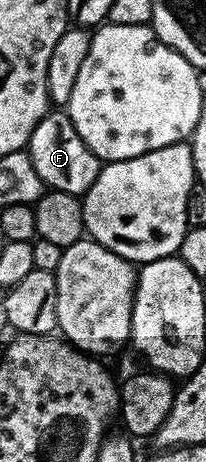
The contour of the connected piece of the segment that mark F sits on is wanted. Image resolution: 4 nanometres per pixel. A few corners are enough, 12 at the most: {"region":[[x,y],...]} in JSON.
{"region":[[70,114],[36,123],[28,152],[43,186],[82,194],[104,162]]}

